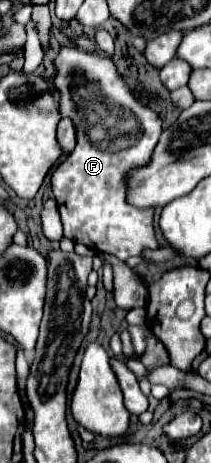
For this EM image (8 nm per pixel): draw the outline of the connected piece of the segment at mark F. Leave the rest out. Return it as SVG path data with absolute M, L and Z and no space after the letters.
M61 46L53 64L53 86L59 94L59 116L71 118L77 132L75 150L63 158L63 162L55 168L51 176L53 194L63 222L63 238L81 242L93 252L115 254L119 260L127 260L129 256L141 256L143 248L157 248L153 232L153 210L139 210L125 202L125 184L121 176L125 176L129 168L145 164L149 160L163 130L161 116L149 106L145 106L133 90L129 90L127 82L123 80L111 58L83 52L77 46Z

